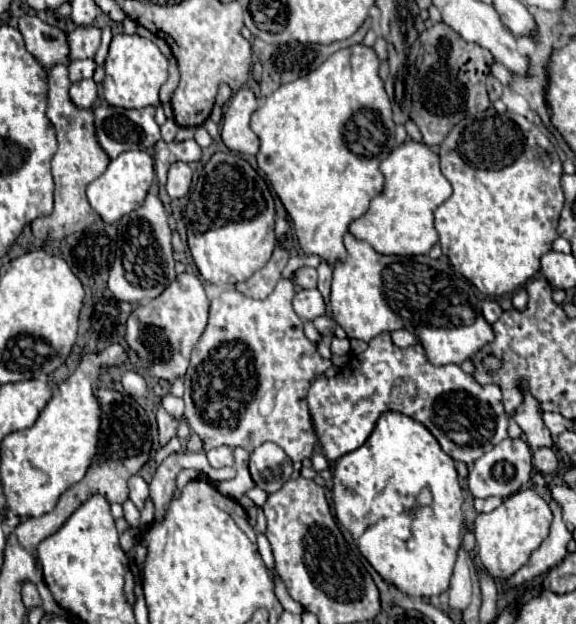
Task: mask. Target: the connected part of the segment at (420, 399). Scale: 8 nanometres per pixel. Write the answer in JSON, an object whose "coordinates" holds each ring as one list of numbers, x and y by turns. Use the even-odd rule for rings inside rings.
{"coordinates":[[390,333,374,337,368,343,368,349,354,355,336,377,320,377,308,391,308,407,316,421,316,435,320,443,320,449,316,451,326,455,330,463,358,449,370,437,376,419,384,411,410,415,426,425,452,459,474,463,480,457,480,451,488,451,508,437,510,417,504,409,496,409,496,403,500,401,502,393,498,385,480,385,458,365,434,367,420,343,400,349,392,343],[456,437,464,437,466,441,460,443]]}

